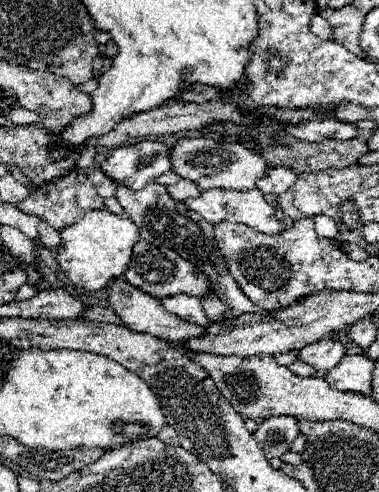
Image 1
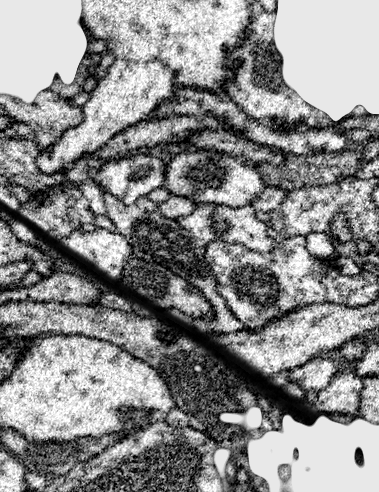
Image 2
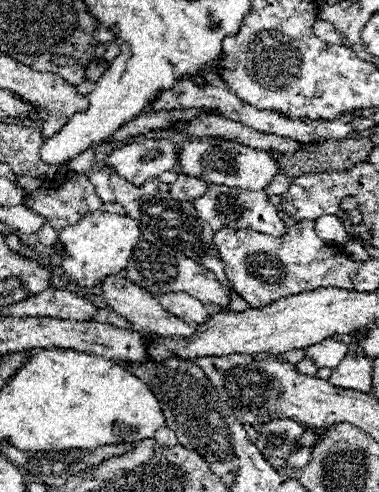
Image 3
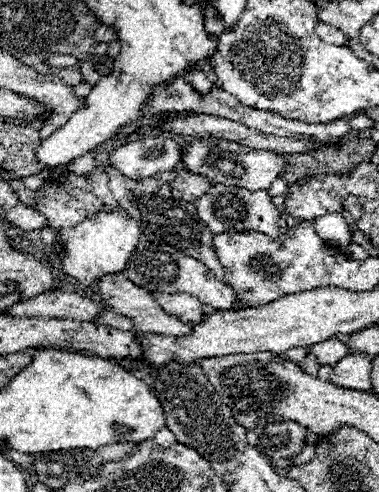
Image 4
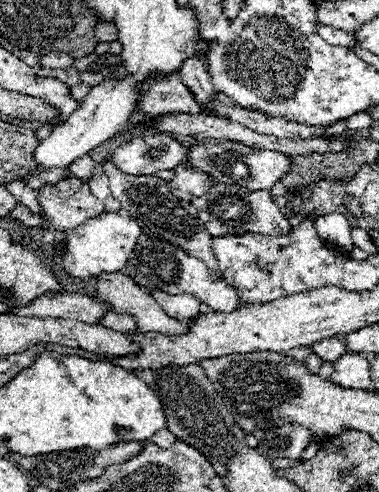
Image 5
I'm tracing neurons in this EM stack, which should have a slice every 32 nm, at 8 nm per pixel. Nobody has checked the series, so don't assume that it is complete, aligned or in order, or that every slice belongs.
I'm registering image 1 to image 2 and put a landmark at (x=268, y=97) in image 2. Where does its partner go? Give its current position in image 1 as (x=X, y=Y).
(x=273, y=89)

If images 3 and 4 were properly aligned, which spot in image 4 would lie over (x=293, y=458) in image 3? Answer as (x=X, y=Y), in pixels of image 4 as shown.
(x=293, y=458)

